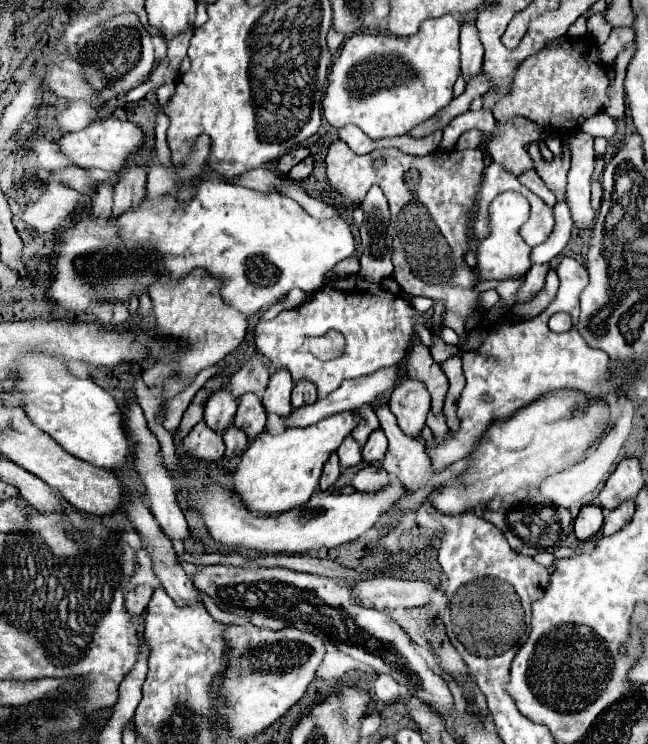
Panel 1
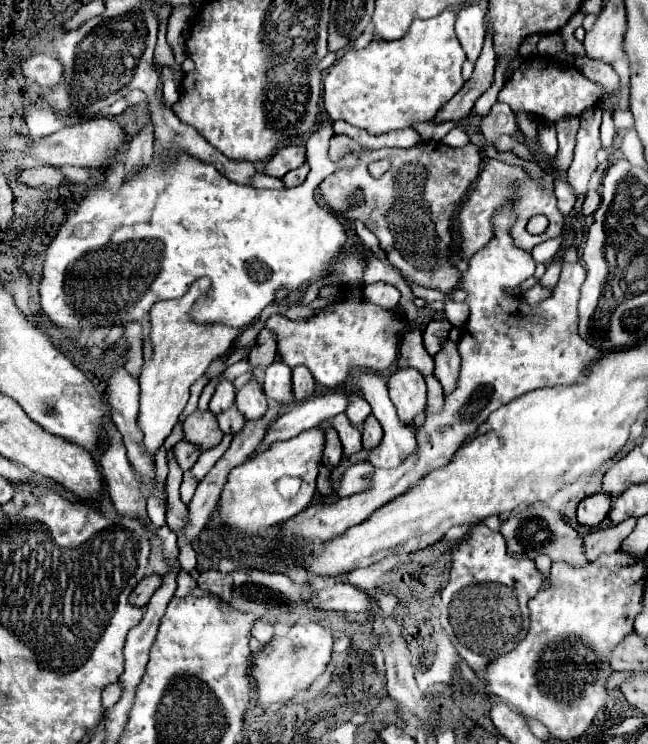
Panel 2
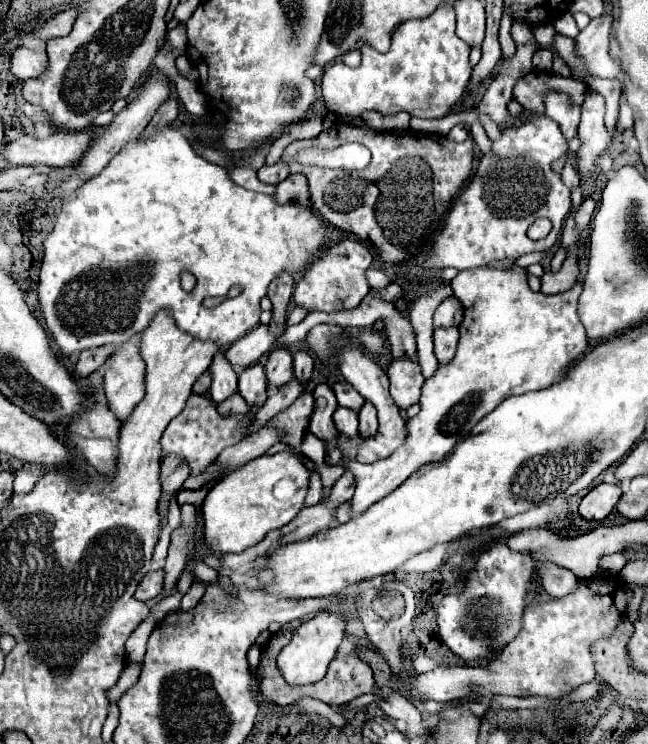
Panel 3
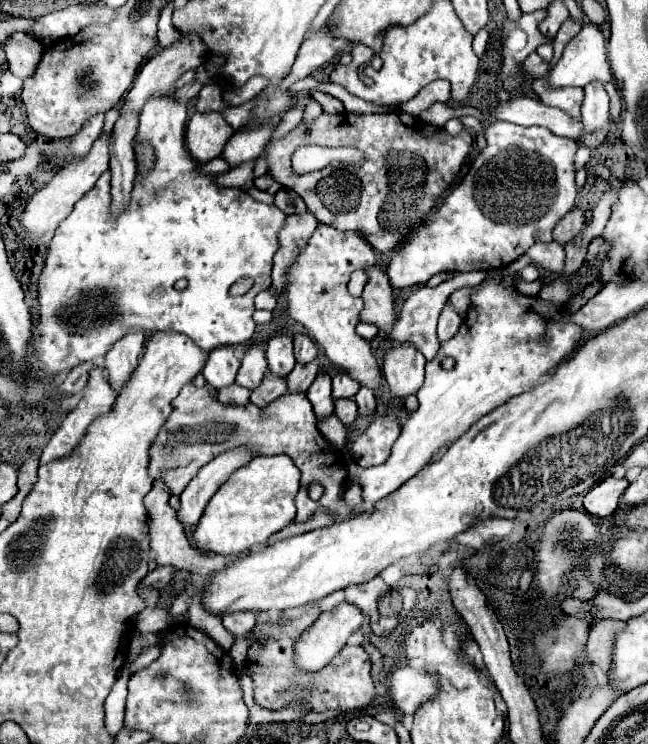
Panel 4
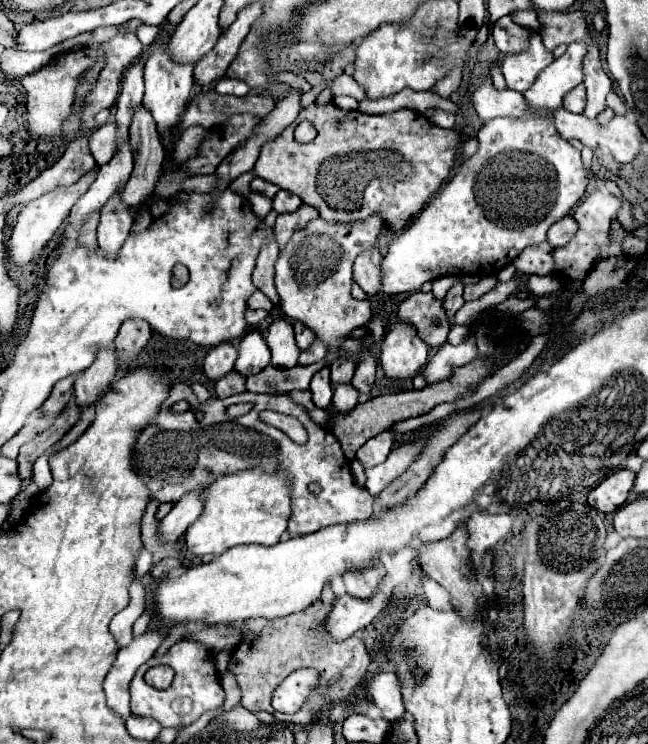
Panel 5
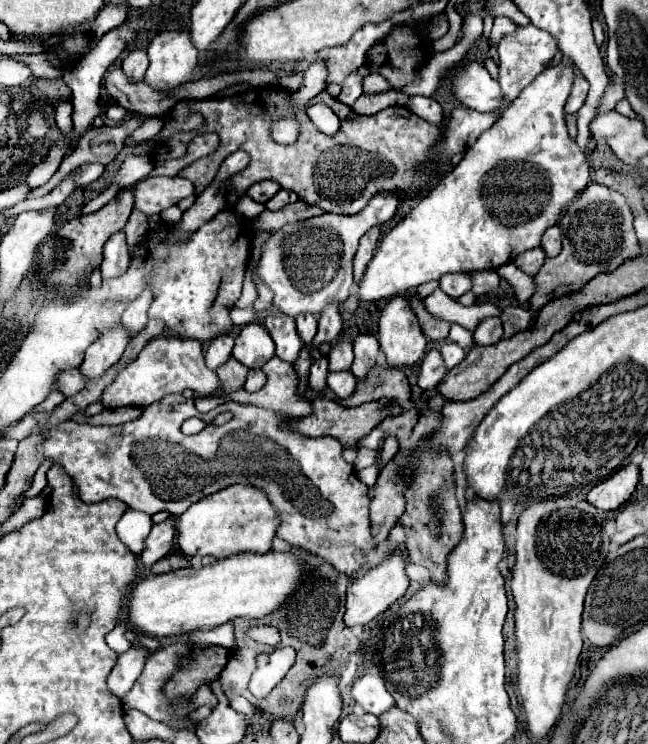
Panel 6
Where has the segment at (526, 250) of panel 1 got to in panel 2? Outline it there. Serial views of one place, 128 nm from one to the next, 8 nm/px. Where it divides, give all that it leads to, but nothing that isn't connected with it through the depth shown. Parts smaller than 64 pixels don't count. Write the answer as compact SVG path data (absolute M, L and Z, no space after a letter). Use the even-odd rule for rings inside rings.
M502 208L496 212L494 226L496 236L484 250L470 258L468 270L462 272L458 284L468 294L466 304L470 306L470 316L458 342L462 364L456 390L444 394L442 412L428 412L424 424L416 428L416 452L396 468L376 468L370 476L370 486L364 492L336 500L334 504L308 506L304 512L300 512L300 516L280 524L278 528L286 536L298 540L330 540L340 536L350 526L364 522L374 510L392 498L404 494L426 472L448 464L464 438L476 432L476 428L494 410L530 390L578 382L580 374L602 354L578 334L576 306L580 298L580 286L586 280L584 266L564 262L560 282L556 284L552 296L538 304L528 304L520 294L506 292L516 290L526 278L534 274L532 256L526 250L516 248L508 236L508 228L512 226L512 208Z

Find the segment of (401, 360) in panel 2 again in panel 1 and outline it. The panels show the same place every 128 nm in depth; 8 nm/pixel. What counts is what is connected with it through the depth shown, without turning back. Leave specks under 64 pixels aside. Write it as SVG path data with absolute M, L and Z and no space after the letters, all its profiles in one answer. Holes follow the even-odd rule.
M416 342L406 354L406 374L410 378L422 380L432 396L432 410L440 412L444 404L444 396L448 390L448 380L442 372L442 368L432 360L430 350L422 344Z

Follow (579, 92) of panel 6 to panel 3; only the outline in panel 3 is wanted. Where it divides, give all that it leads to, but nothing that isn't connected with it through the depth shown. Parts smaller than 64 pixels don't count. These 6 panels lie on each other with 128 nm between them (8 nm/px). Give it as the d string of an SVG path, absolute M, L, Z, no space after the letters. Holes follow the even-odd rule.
M565 12L563 16L553 20L552 24L557 34L565 35L571 38L575 38L580 30L570 12ZM546 92L546 116L556 120L560 124L562 134L566 140L576 136L578 122L580 122L580 106L574 106L570 96L564 96L564 92Z

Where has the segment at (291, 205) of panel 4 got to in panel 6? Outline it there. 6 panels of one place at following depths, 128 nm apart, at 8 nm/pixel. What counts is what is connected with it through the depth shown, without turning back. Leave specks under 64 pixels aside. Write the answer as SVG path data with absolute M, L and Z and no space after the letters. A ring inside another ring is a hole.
M282 188L282 190L266 204L266 208L268 208L268 210L280 210L280 208L284 208L286 204L292 204L292 202L296 202L296 200L298 200L298 196L296 196L294 192Z

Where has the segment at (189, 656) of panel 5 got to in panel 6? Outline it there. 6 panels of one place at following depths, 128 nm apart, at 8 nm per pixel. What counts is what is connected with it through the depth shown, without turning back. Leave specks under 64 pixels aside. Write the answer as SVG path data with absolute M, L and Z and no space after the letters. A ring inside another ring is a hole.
M170 644L170 646L162 648L162 650L152 652L152 654L148 656L146 664L144 664L144 670L142 670L140 678L136 680L136 684L132 686L132 690L122 698L124 706L126 706L126 708L136 708L136 710L144 712L146 716L150 716L150 718L154 718L154 720L160 720L160 722L182 720L182 718L186 718L192 710L196 710L198 706L204 706L204 704L208 704L208 706L216 706L218 700L216 700L214 692L212 692L208 686L202 686L202 688L196 692L196 696L192 696L192 700L170 702L170 700L164 698L164 694L162 694L162 686L164 686L164 682L172 676L172 672L178 668L178 660L180 660L180 656L188 654L190 650L192 650L192 648L190 648L188 644Z

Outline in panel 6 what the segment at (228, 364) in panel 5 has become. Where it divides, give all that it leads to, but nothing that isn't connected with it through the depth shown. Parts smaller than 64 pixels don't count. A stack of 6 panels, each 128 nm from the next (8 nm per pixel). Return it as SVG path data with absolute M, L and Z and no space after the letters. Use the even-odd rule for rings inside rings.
M228 334L216 336L206 350L206 366L208 368L218 368L220 364L224 364L232 354L232 346L234 346L232 336L228 336Z

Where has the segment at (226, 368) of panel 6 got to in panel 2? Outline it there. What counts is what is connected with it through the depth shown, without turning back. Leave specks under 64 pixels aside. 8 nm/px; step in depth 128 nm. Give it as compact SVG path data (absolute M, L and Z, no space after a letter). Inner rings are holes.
M232 404L232 408L220 412L218 424L220 424L220 428L224 430L224 434L228 434L228 432L238 434L240 428L244 426L244 416L240 416L240 410L236 408L236 404Z

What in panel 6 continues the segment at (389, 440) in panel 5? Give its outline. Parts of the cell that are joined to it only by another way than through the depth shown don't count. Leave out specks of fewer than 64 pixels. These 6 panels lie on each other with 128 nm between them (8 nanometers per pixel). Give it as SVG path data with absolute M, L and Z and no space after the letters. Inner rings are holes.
M358 448L358 458L354 462L356 470L362 470L366 466L372 466L378 460L378 450L368 450L368 448Z

